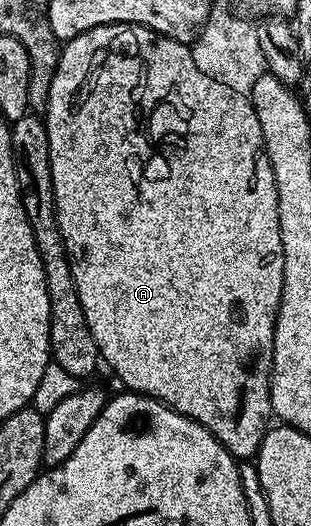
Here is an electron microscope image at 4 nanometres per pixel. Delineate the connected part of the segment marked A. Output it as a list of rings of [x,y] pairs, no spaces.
[[[110,22],[107,26],[94,26],[75,38],[66,39],[59,52],[57,72],[53,76],[53,88],[49,88],[49,104],[45,115],[47,131],[49,132],[49,160],[53,176],[53,196],[55,197],[55,215],[61,228],[63,243],[67,249],[67,259],[71,265],[71,275],[77,284],[77,296],[81,296],[81,308],[85,312],[85,320],[89,324],[89,332],[93,332],[93,340],[99,349],[99,357],[104,363],[111,365],[111,370],[124,382],[128,391],[145,394],[148,398],[156,398],[159,402],[171,406],[187,418],[192,418],[197,424],[204,426],[214,438],[225,447],[236,459],[251,460],[258,455],[259,445],[263,435],[269,429],[273,418],[271,408],[271,365],[273,364],[273,340],[275,339],[275,317],[281,304],[283,291],[283,273],[285,272],[285,256],[281,244],[281,224],[277,212],[277,184],[273,176],[273,168],[269,164],[267,149],[263,147],[261,120],[257,120],[257,112],[253,108],[250,97],[238,94],[232,88],[227,88],[217,80],[210,79],[197,68],[191,55],[191,46],[178,42],[149,29],[148,26],[135,26],[132,22]]]

